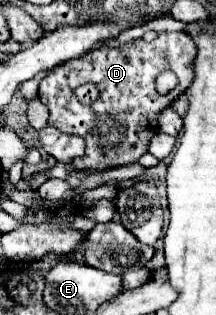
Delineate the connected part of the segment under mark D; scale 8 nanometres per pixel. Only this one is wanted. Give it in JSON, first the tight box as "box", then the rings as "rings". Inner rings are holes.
{"box":[40,32,198,156],"rings":[[[164,32],[154,42],[140,38],[116,48],[94,48],[82,58],[68,60],[52,68],[40,82],[40,100],[44,104],[48,102],[50,110],[48,124],[56,126],[60,132],[86,136],[88,130],[96,130],[96,126],[108,122],[110,130],[108,134],[104,132],[104,138],[100,138],[104,154],[114,156],[114,148],[118,146],[140,148],[140,154],[144,154],[150,138],[158,132],[158,112],[172,104],[192,84],[196,52],[198,48],[186,32]],[[164,70],[172,70],[178,76],[178,86],[170,90],[168,96],[160,96],[156,90],[156,76]],[[84,82],[92,82],[100,90],[100,98],[94,106],[82,106],[74,98],[74,88]]]}

